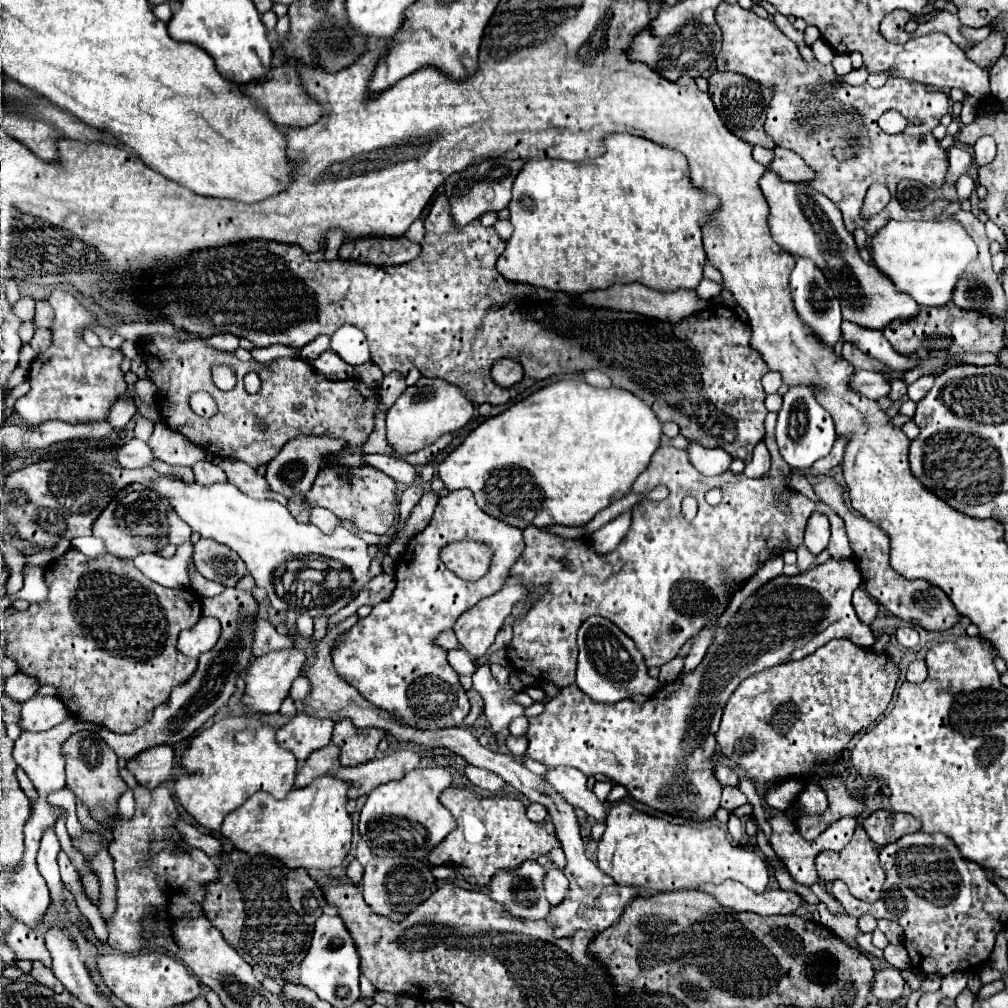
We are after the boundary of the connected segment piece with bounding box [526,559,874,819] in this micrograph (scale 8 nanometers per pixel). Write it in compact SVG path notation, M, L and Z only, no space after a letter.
M830 559L818 567L812 567L806 573L786 577L780 575L760 587L752 597L748 597L722 635L716 635L708 647L706 657L696 667L694 673L680 675L676 681L664 685L654 693L644 705L624 699L612 703L612 707L600 707L592 703L578 687L570 685L560 691L558 697L546 701L544 713L530 717L528 727L528 751L526 755L534 761L540 761L548 767L568 765L576 767L584 775L604 775L618 785L624 785L636 801L646 803L652 809L690 817L690 819L708 819L720 807L720 789L712 769L712 757L716 749L716 731L720 725L722 709L734 689L742 679L768 669L776 663L786 663L810 655L830 639L848 639L858 647L870 649L874 643L872 629L856 617L852 607L852 593L860 587L862 573L850 559Z

